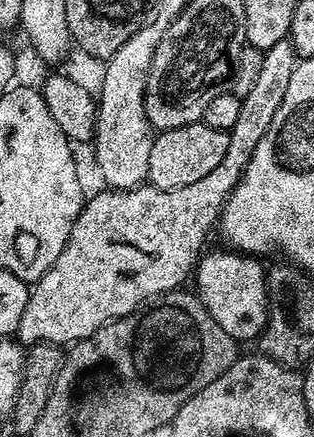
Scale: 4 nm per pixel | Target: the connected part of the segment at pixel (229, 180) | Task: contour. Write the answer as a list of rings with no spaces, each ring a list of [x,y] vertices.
[[[289,39],[275,42],[275,46],[264,49],[263,66],[251,86],[251,94],[241,97],[239,118],[235,126],[228,130],[227,154],[223,154],[223,162],[219,162],[219,166],[215,166],[215,170],[211,170],[207,178],[199,178],[199,182],[191,182],[191,186],[175,190],[159,190],[152,186],[104,190],[105,192],[97,192],[90,200],[88,197],[82,203],[81,213],[75,218],[71,234],[63,246],[63,254],[55,258],[51,270],[47,270],[47,274],[43,274],[43,278],[35,281],[29,289],[27,310],[23,310],[23,322],[19,322],[16,335],[22,345],[72,346],[95,334],[95,330],[99,330],[104,324],[131,314],[142,304],[164,293],[180,289],[184,285],[181,283],[188,276],[190,279],[206,247],[204,244],[209,231],[218,227],[221,212],[229,201],[229,193],[233,192],[241,180],[247,162],[251,162],[251,154],[255,154],[255,146],[259,146],[259,138],[267,134],[267,126],[271,126],[275,110],[279,110],[283,103],[283,94],[287,94],[287,85],[291,82],[291,74],[295,74],[298,59],[295,46]]]

